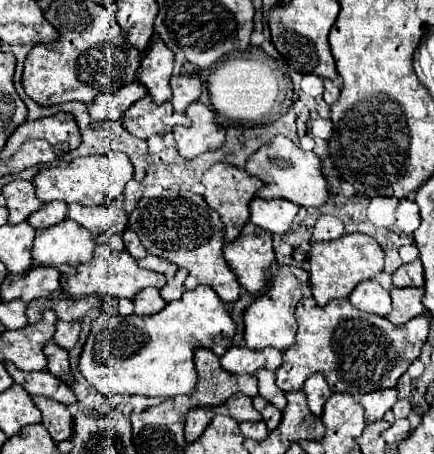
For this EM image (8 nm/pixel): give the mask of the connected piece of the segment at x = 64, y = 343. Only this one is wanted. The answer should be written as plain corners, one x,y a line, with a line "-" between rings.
56,321
56,333
54,333
54,341
62,347
62,349
72,349
72,345
78,341
80,335
80,323
72,323
72,321

